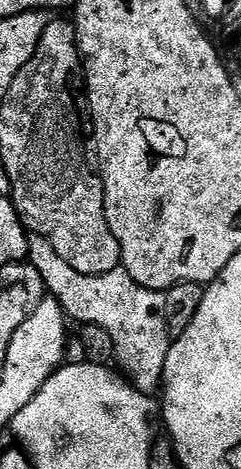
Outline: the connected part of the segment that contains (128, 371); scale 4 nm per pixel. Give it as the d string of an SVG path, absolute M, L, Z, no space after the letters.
M35 237L30 242L29 264L37 267L44 290L55 297L72 322L105 327L105 331L109 331L115 348L114 360L117 365L119 361L122 376L137 391L151 395L162 386L165 359L173 338L167 331L165 299L160 290L141 287L122 267L105 275L81 275L81 271L73 271L43 237Z

